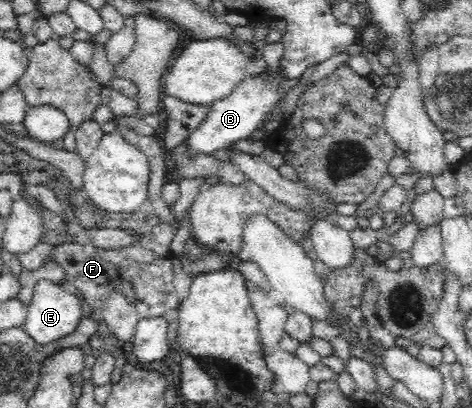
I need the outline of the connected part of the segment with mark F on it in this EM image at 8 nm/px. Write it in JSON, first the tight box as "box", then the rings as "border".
{"box":[19,177,203,318],"border":[[[196,177],[179,180],[180,196],[174,204],[168,205],[175,220],[171,224],[162,221],[154,227],[145,226],[138,231],[135,242],[125,248],[103,250],[90,244],[82,245],[74,244],[74,242],[50,247],[40,242],[29,252],[20,254],[19,262],[23,270],[32,272],[38,270],[38,267],[44,263],[55,260],[58,265],[62,265],[66,281],[74,285],[84,298],[90,298],[90,307],[97,317],[105,307],[107,297],[112,292],[120,292],[137,310],[140,318],[160,318],[178,306],[172,264],[174,255],[170,251],[170,242],[181,226],[183,214],[188,212],[203,179],[203,177]]]}

